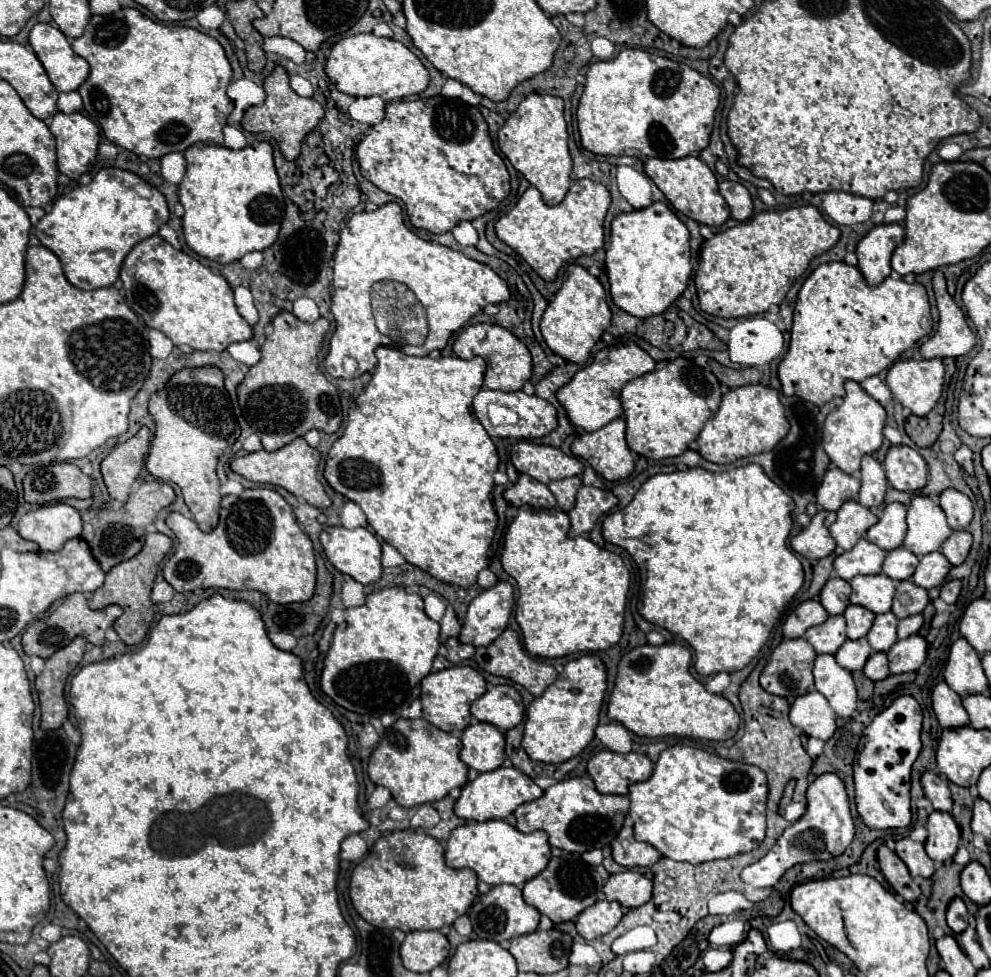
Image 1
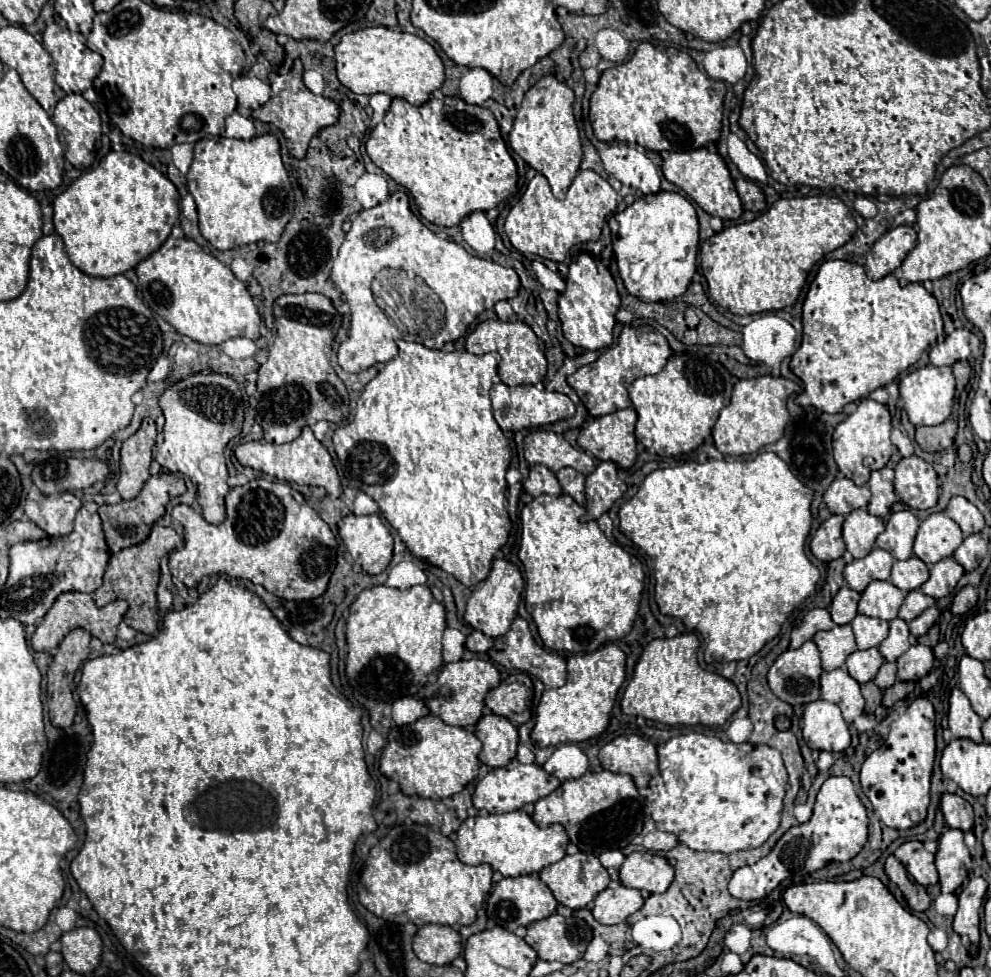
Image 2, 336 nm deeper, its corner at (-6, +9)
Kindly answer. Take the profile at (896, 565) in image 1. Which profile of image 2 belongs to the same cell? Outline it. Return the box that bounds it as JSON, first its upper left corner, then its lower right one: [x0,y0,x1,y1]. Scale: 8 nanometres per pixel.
[890,555,930,593]

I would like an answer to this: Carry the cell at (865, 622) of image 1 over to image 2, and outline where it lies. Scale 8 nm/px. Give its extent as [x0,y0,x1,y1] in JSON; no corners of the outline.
[852,615,888,649]

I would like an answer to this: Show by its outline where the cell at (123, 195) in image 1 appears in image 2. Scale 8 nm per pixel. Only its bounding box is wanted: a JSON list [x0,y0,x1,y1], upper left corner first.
[54,151,180,277]

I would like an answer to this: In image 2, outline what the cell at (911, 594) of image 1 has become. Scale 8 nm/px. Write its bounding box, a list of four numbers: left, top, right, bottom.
[898,591,936,623]

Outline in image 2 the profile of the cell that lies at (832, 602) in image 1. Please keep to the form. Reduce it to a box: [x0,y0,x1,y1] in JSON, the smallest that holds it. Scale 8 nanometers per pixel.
[830,587,860,625]

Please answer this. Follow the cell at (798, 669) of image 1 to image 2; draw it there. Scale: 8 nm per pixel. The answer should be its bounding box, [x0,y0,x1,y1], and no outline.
[768,641,822,705]

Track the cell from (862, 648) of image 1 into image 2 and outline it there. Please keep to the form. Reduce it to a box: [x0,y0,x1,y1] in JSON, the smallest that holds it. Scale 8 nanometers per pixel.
[846,647,884,685]

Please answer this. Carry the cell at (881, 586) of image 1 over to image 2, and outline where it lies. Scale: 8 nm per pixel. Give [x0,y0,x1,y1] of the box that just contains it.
[858,581,906,621]

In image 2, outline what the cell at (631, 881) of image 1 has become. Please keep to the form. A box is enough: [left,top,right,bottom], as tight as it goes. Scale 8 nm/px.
[620,851,674,893]

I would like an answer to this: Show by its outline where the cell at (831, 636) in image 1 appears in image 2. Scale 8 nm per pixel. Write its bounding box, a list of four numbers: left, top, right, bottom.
[814,625,856,671]

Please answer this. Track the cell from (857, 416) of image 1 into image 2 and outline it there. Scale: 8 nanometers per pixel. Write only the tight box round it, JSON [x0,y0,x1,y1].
[834,399,892,485]

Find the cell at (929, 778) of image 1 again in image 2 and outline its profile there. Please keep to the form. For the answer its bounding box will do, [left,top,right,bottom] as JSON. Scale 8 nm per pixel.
[942,795,974,831]

